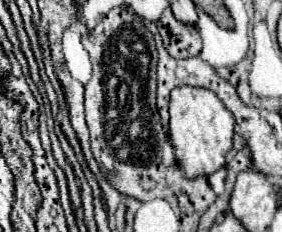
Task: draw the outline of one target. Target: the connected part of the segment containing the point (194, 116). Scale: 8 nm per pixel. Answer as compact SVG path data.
M175 87L171 91L169 113L169 139L175 147L177 161L189 179L209 175L227 163L227 155L233 149L235 117L213 91L199 87Z

